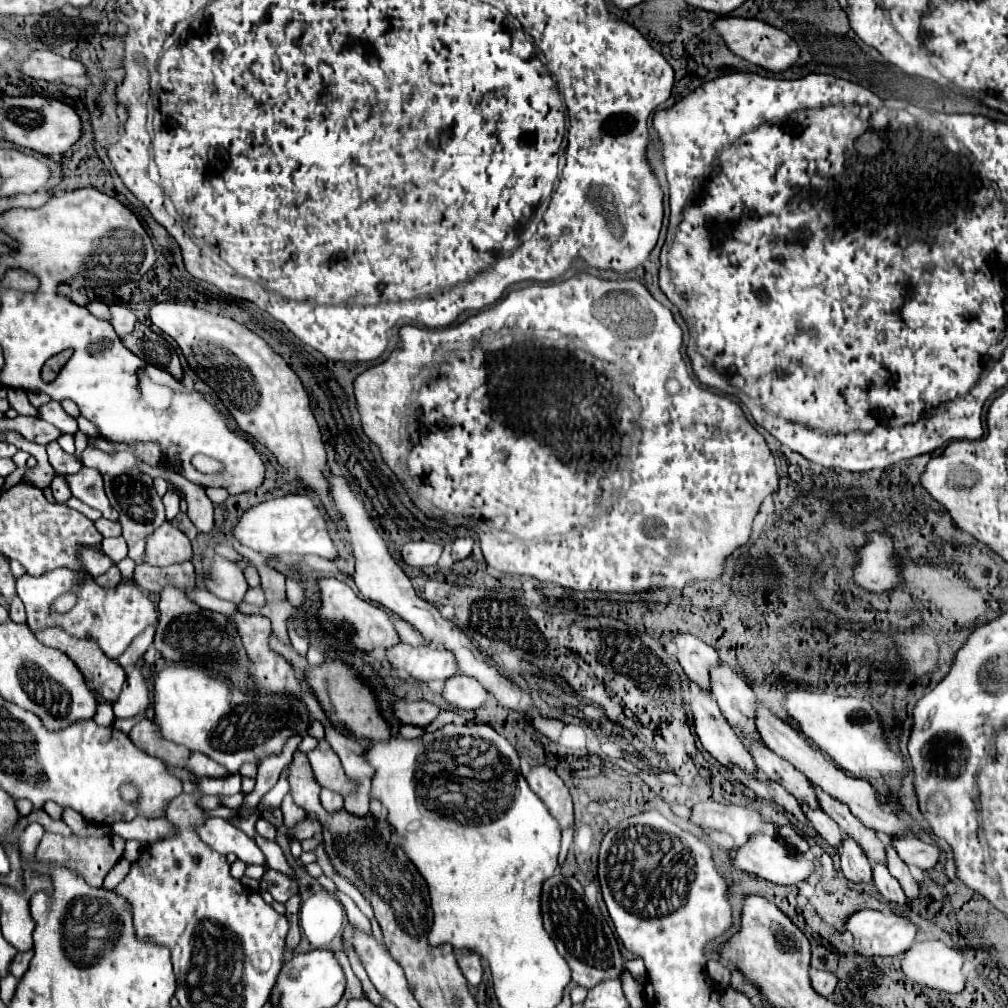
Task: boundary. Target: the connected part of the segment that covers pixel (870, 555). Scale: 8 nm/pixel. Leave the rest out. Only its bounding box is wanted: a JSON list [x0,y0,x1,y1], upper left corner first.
[854,533,900,593]

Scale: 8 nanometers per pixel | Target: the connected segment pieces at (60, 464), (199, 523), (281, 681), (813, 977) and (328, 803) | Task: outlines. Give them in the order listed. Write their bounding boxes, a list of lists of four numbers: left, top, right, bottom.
[[46,441,82,475],[178,479,214,533],[228,613,300,697],[810,969,838,997],[320,789,342,811]]

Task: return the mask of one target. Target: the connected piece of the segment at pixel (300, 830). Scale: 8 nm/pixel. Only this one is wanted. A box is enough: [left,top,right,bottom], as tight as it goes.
[292,815,320,841]

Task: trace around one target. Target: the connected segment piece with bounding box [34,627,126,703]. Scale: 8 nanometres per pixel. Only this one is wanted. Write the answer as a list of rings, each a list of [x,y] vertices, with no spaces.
[[[48,627],[48,629],[42,629],[42,631],[34,631],[34,635],[36,635],[36,639],[40,639],[44,645],[64,651],[64,653],[76,663],[76,667],[78,667],[80,673],[84,675],[86,683],[88,683],[102,699],[106,699],[106,701],[110,701],[110,703],[114,703],[114,701],[118,699],[118,695],[120,695],[120,691],[122,691],[122,685],[124,685],[124,681],[126,681],[126,673],[124,673],[124,669],[122,669],[114,659],[106,657],[104,651],[102,651],[92,639],[78,639],[78,637],[72,637],[72,635],[68,635],[68,633],[66,633],[64,629],[60,629],[60,627]]]

